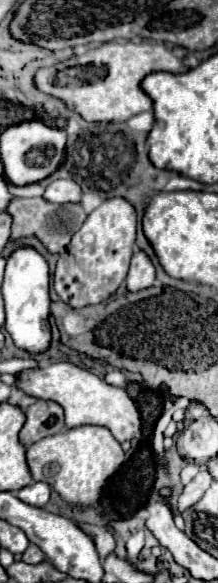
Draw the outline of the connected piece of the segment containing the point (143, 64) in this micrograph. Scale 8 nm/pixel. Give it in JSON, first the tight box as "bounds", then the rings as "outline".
{"bounds":[33,41,187,121],"outline":[[[111,41],[79,57],[43,67],[35,73],[33,85],[41,93],[55,97],[67,105],[67,109],[79,113],[85,121],[127,121],[129,117],[151,111],[151,99],[141,91],[139,83],[145,75],[153,71],[187,71],[183,61],[175,57],[163,43],[151,41]]]}

